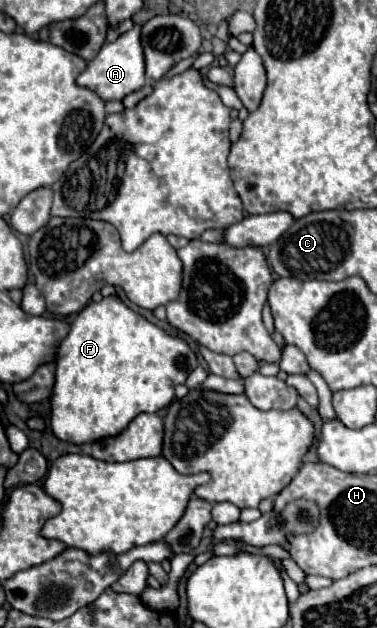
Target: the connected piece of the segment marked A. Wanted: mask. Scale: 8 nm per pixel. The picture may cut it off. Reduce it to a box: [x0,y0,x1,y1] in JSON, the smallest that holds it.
[76,24,148,102]

